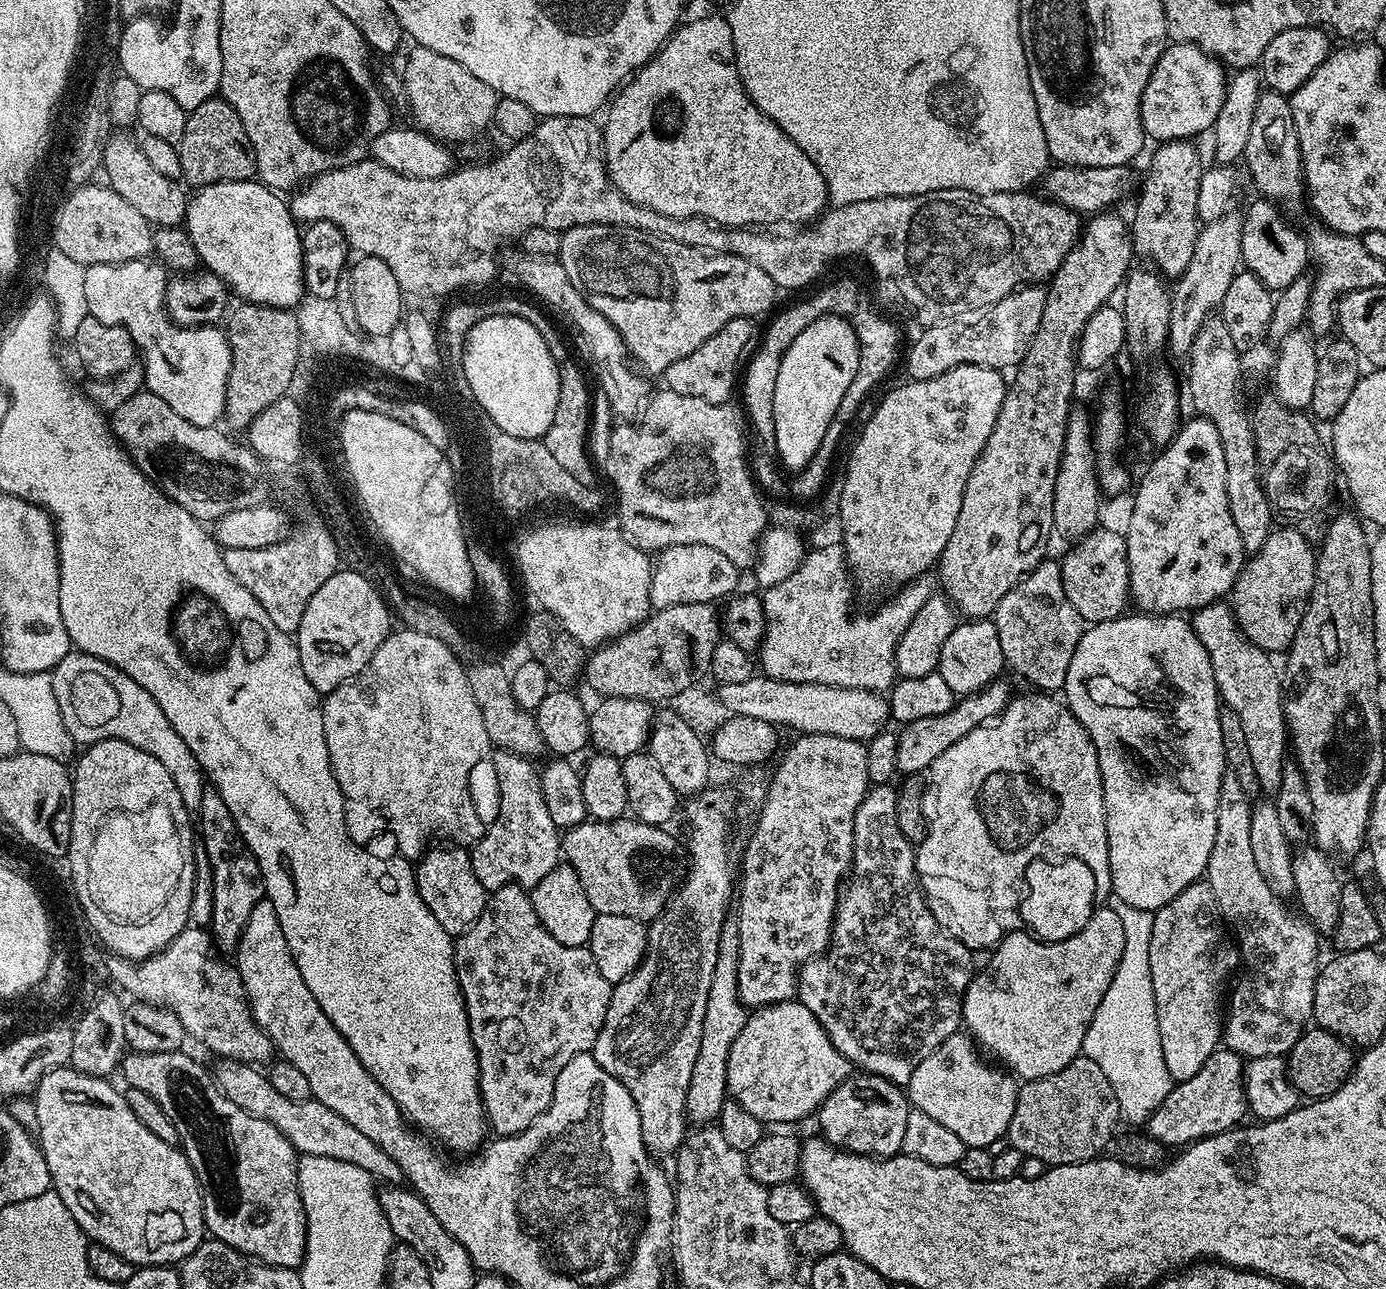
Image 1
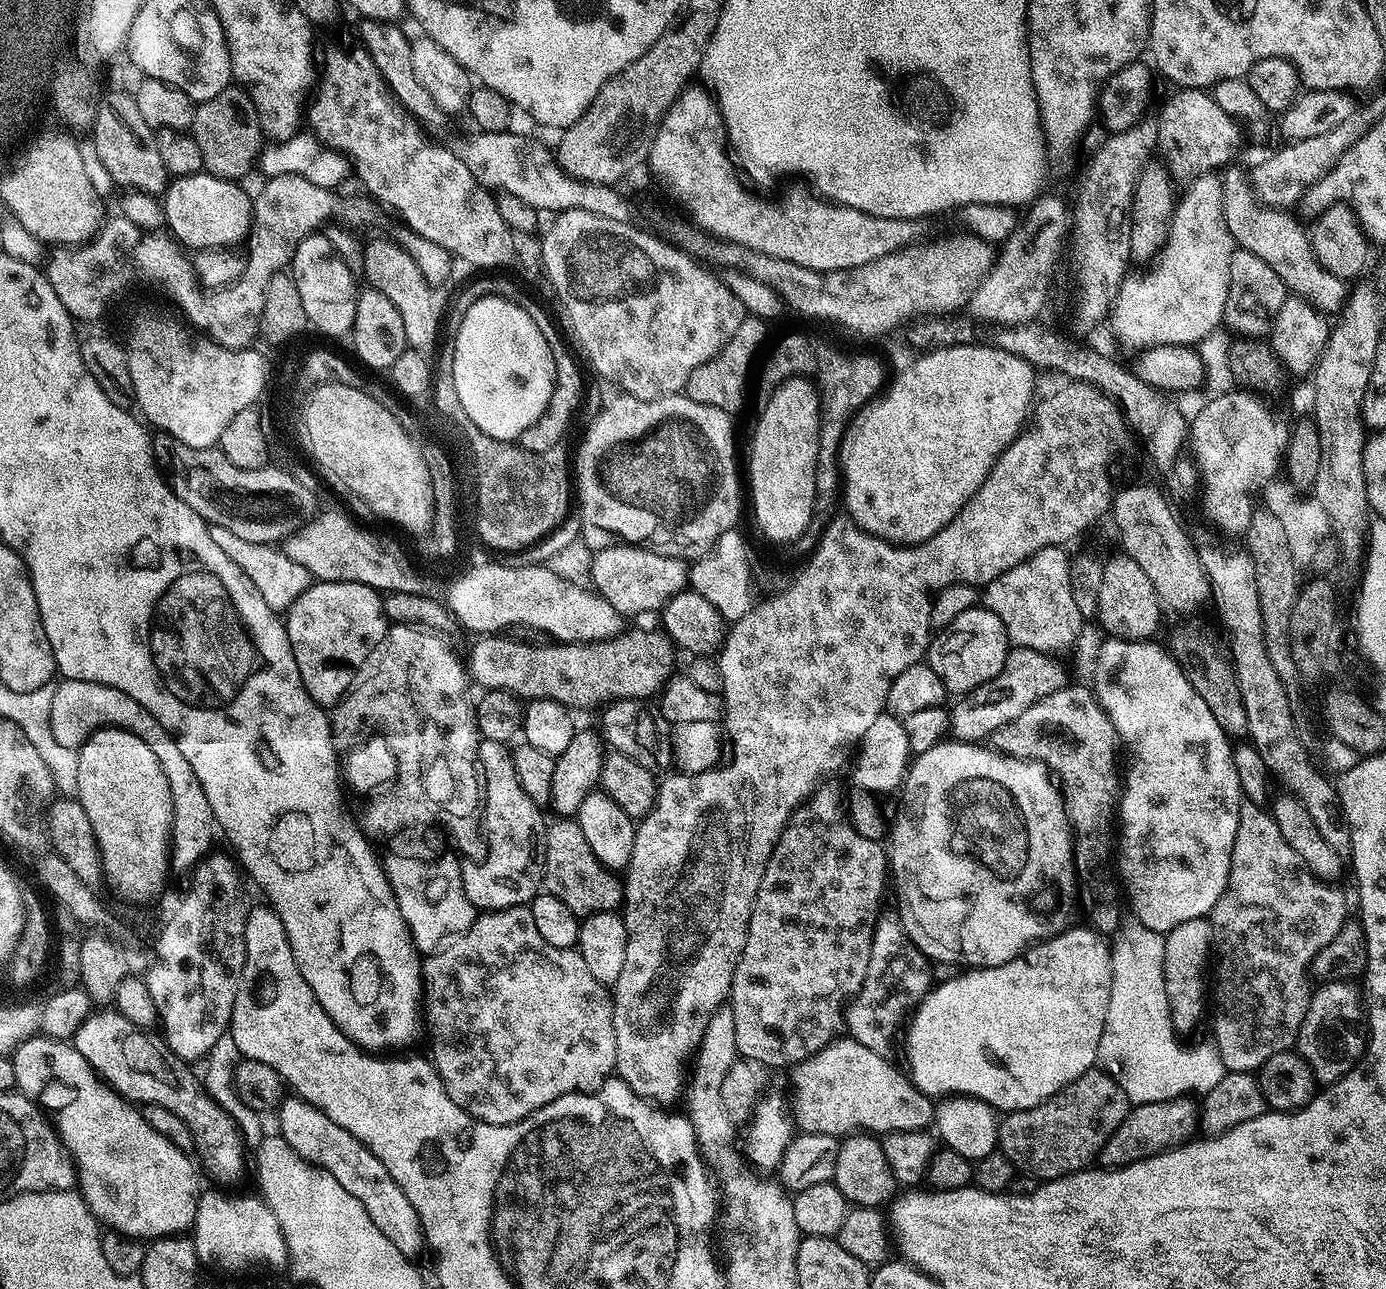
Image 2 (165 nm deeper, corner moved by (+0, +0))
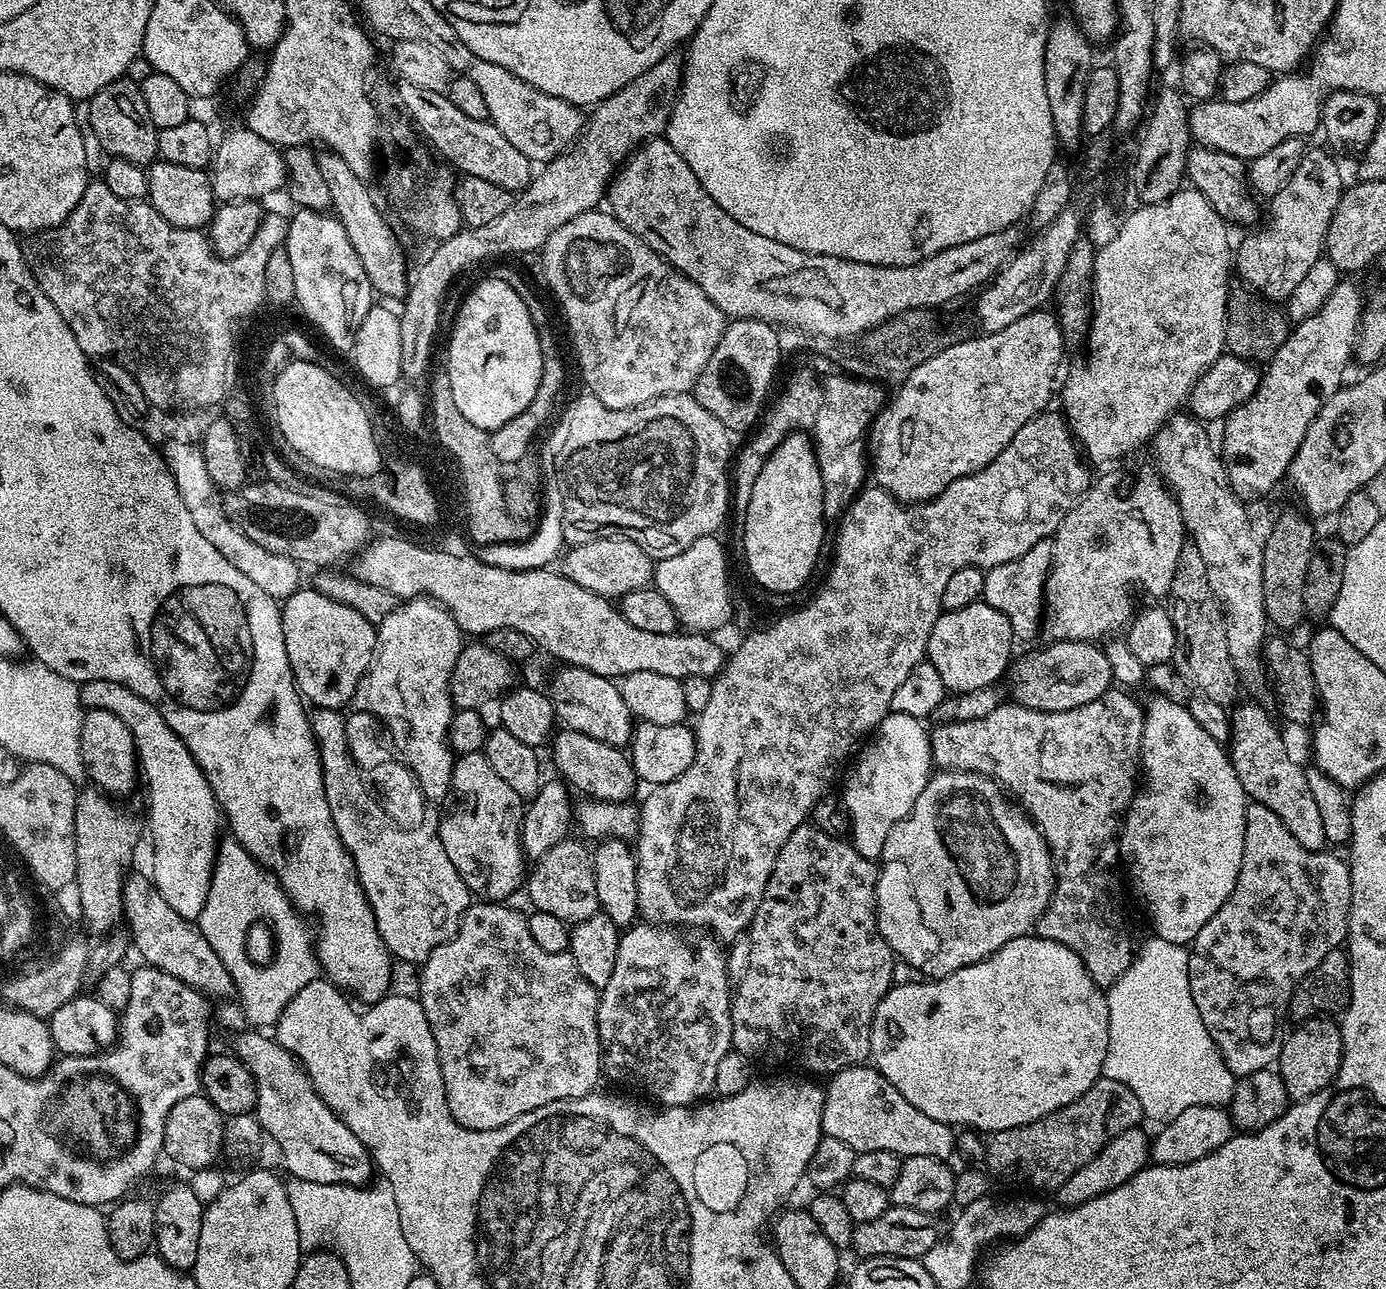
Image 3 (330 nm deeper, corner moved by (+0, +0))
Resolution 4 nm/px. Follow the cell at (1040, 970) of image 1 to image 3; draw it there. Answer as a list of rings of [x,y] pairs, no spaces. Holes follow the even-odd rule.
[[[1035,934],[1019,936],[1006,942],[1006,946],[1002,946],[995,954],[987,956],[982,962],[966,966],[949,976],[932,978],[920,983],[924,984],[897,983],[889,988],[882,1002],[878,1002],[870,1034],[870,1046],[872,1047],[870,1060],[876,1071],[896,1087],[898,1094],[902,1094],[902,1098],[906,1098],[910,1106],[918,1106],[922,1114],[943,1124],[953,1126],[964,1124],[960,1126],[975,1130],[980,1134],[991,1134],[1010,1130],[1014,1126],[1029,1124],[1074,1102],[1074,1098],[1086,1094],[1086,1090],[1090,1090],[1090,1086],[1094,1086],[1094,1082],[1100,1079],[1108,1049],[1108,1023],[1110,1022],[1108,997],[1105,989],[1098,987],[1094,978],[1090,978],[1082,958],[1074,954],[1074,950]]]

